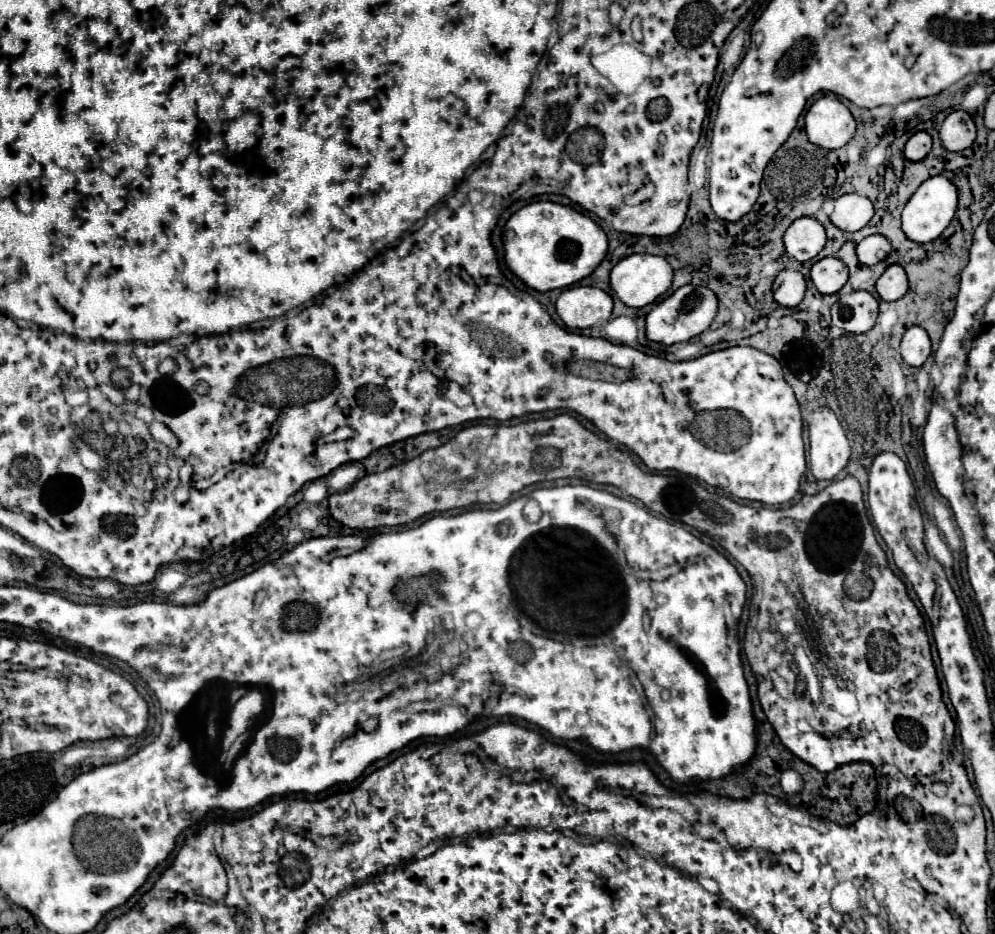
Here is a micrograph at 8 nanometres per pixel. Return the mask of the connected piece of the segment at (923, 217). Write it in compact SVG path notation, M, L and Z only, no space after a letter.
M932 176L926 182L920 184L920 188L914 192L914 196L908 200L908 204L902 210L902 230L904 234L918 242L918 244L928 244L932 240L936 240L942 230L950 224L954 212L956 212L956 186L952 186L952 182L948 182L944 176Z

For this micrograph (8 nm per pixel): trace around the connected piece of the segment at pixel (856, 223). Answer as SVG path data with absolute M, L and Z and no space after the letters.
M844 194L836 198L836 208L830 216L830 222L844 232L856 232L870 222L872 214L872 202L866 196Z

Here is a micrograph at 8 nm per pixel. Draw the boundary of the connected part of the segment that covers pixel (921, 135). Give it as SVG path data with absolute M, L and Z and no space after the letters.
M916 132L904 146L904 158L918 162L924 160L932 148L932 138L926 132Z

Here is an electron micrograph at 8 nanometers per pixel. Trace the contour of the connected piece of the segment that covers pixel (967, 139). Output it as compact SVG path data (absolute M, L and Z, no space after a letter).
M962 110L950 112L944 120L944 124L940 126L942 146L950 152L960 152L960 150L970 148L974 138L976 138L974 120Z

